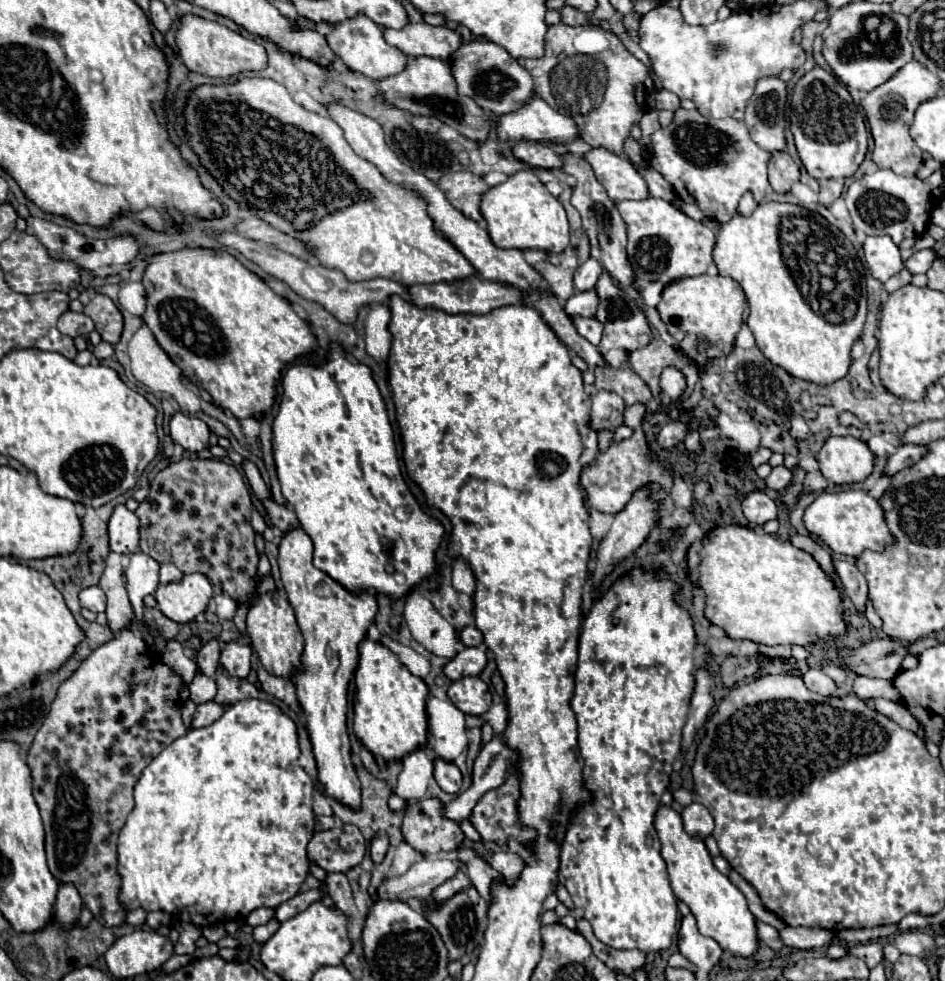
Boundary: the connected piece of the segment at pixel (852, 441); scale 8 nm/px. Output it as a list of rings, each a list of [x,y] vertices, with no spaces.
[[[854,436],[828,438],[816,458],[820,472],[834,484],[862,482],[874,466],[874,454],[868,444]]]

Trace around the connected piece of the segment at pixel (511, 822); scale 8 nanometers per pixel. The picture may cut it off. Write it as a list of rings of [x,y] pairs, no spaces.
[[[518,772],[508,774],[508,778],[504,780],[502,786],[494,788],[494,790],[488,790],[478,800],[478,804],[476,804],[476,808],[474,808],[472,816],[470,816],[470,822],[480,832],[482,840],[488,840],[488,842],[494,842],[498,846],[504,846],[504,844],[508,844],[510,838],[514,838],[522,846],[532,846],[532,842],[536,838],[536,830],[528,828],[528,826],[524,826],[520,822],[518,800],[520,800],[520,774]]]

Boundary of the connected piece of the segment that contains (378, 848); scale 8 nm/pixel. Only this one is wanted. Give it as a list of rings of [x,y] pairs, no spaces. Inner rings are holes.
[[[378,834],[374,840],[372,840],[372,846],[370,846],[370,856],[372,856],[372,862],[374,864],[380,864],[386,856],[386,850],[388,850],[388,838],[384,834]]]

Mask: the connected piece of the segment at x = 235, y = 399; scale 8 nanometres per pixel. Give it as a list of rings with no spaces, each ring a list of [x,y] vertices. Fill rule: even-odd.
[[[184,248],[178,252],[156,254],[148,262],[142,278],[148,292],[148,306],[142,318],[164,352],[192,384],[204,388],[212,396],[216,406],[230,410],[236,418],[268,412],[276,398],[276,380],[280,378],[282,368],[298,356],[318,348],[310,326],[292,310],[288,300],[276,296],[264,280],[254,272],[248,272],[244,264],[224,250]]]

